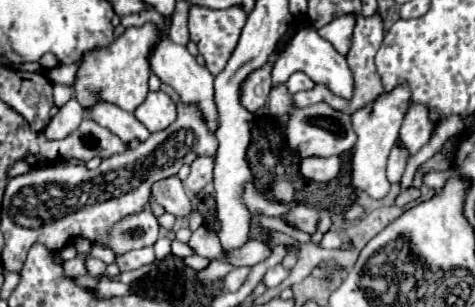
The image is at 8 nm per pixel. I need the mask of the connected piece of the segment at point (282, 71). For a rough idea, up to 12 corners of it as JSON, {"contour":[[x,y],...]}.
{"contour":[[302,28],[278,56],[272,82],[304,72],[350,100],[344,56],[316,28]]}

